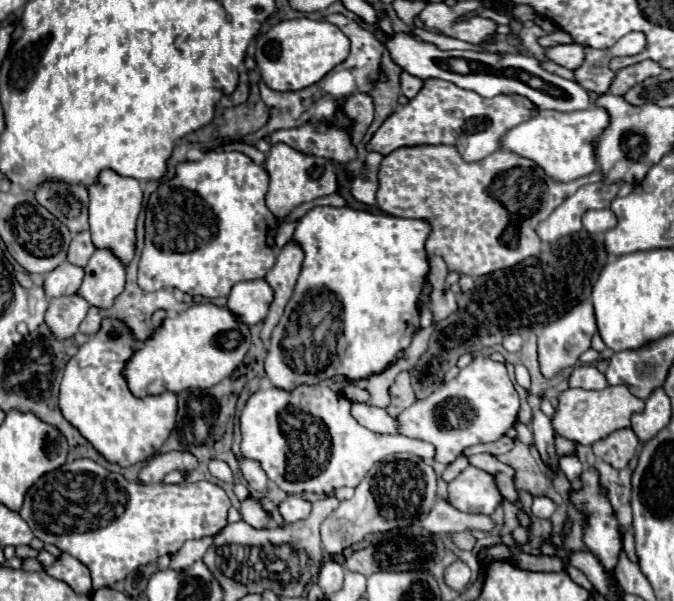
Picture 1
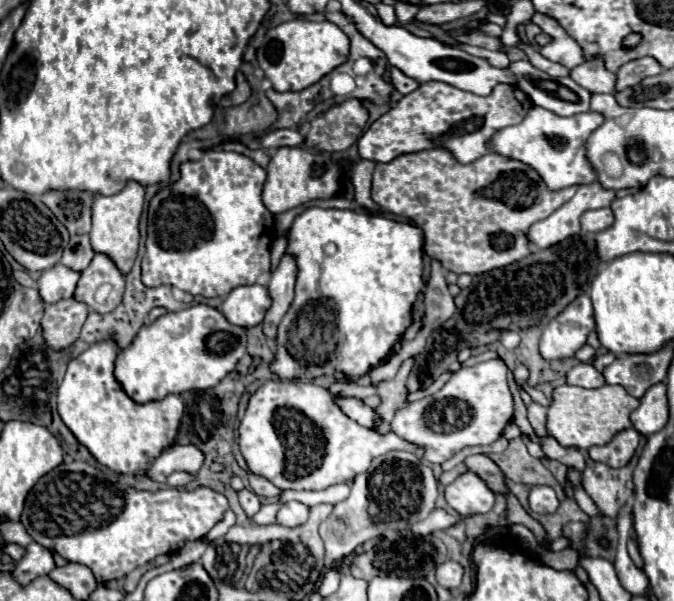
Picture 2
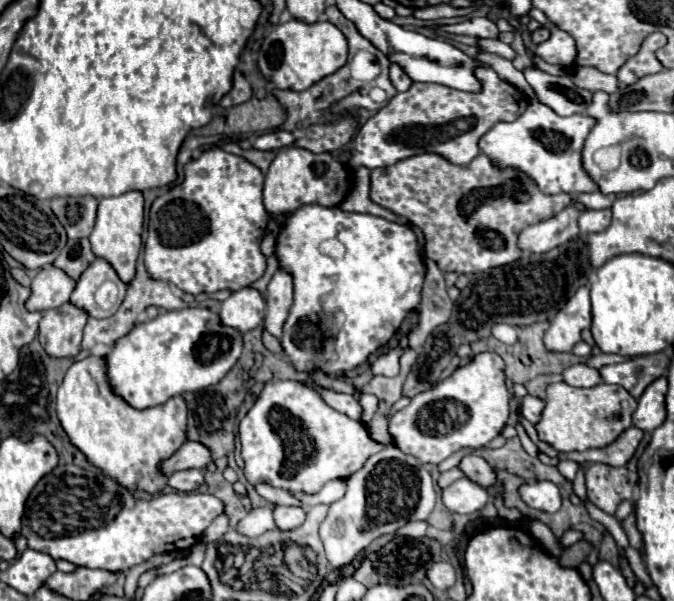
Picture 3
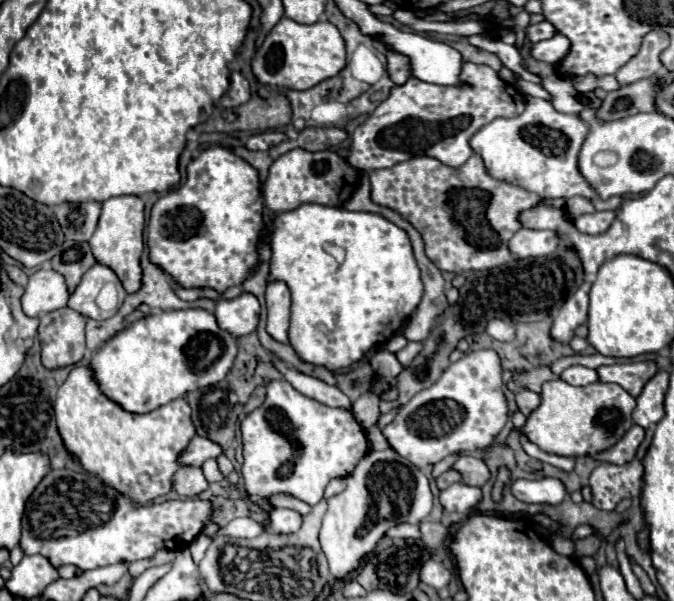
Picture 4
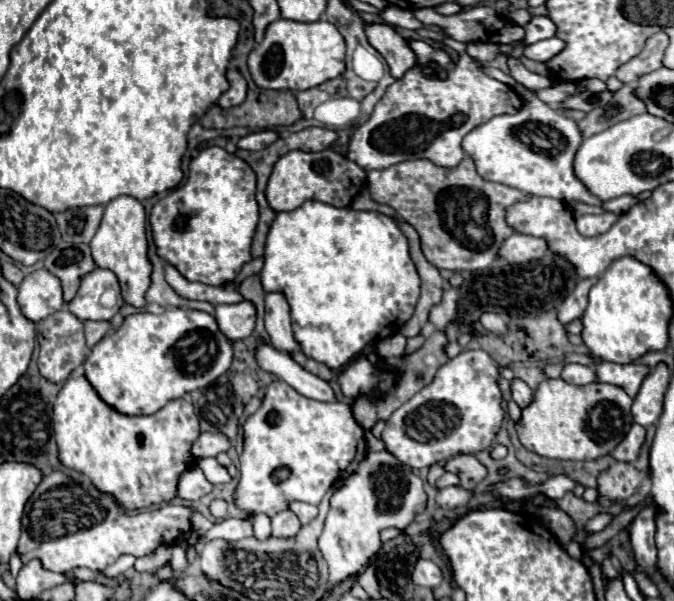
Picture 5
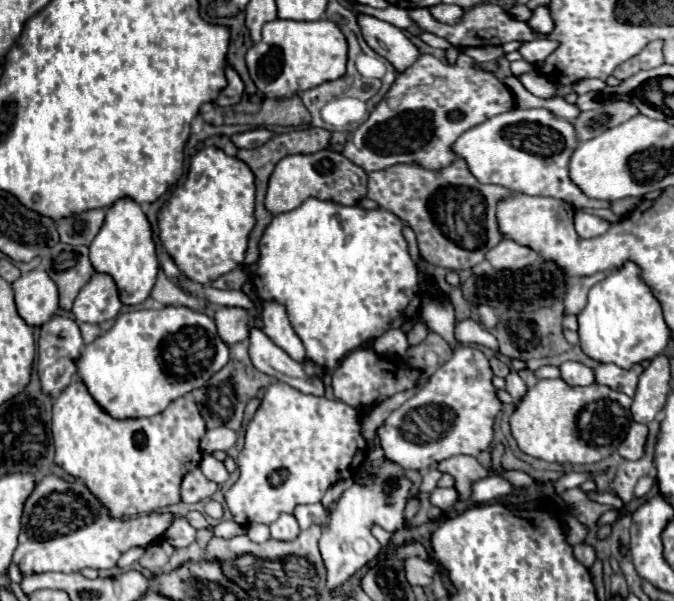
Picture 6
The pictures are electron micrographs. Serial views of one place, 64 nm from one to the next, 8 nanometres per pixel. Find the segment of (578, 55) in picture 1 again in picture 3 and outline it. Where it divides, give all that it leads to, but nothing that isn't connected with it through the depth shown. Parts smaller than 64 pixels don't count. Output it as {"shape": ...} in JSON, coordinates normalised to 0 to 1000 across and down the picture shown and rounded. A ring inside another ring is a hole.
{"shape":[[[789,13],[786,17],[786,30],[795,30],[807,47],[816,50],[816,63],[804,73],[798,73],[795,90],[801,97],[807,97],[816,106],[828,106],[837,113],[846,113],[855,103],[855,70],[849,67],[849,60],[843,60],[837,50],[825,47],[825,40],[819,40],[801,17]]]}

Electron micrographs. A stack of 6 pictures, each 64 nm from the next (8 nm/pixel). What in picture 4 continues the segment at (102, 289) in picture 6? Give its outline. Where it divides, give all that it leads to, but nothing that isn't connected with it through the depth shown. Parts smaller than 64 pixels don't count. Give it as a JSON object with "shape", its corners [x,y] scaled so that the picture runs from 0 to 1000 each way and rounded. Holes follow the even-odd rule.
{"shape":[[[139,439],[119,466],[119,473],[113,476],[113,483],[104,489],[104,499],[101,499],[101,509],[110,512],[113,519],[131,526],[131,529],[139,529],[139,532],[157,532],[163,526],[172,522],[172,516],[166,519],[154,519],[142,509],[142,493],[148,486],[148,479],[157,473],[157,469],[169,469],[175,479],[181,479],[175,459],[154,439]]]}

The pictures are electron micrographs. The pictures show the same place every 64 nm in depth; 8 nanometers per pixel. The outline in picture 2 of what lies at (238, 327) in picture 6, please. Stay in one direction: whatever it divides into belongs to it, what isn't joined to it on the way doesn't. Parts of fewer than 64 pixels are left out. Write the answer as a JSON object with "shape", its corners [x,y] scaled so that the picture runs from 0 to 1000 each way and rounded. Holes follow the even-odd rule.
{"shape":[[[371,473],[347,479],[332,499],[329,519],[344,539],[374,546],[392,532],[392,522],[401,512],[401,506],[404,499],[398,479],[389,473]]]}

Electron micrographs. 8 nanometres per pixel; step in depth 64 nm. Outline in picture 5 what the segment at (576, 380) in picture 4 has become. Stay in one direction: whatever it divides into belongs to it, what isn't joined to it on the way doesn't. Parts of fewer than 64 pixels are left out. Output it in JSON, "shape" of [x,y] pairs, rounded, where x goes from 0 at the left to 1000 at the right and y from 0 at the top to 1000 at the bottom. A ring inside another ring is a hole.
{"shape":[[[843,606],[834,616],[834,629],[843,639],[875,639],[875,636],[884,636],[881,612],[872,612],[872,609],[864,609],[864,606]]]}

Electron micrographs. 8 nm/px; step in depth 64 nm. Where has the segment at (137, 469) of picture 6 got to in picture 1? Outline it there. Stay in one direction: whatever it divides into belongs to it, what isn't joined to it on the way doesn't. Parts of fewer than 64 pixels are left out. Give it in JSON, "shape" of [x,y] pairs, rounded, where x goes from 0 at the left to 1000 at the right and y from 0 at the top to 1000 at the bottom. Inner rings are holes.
{"shape":[[[154,529],[148,552],[134,559],[101,599],[89,639],[89,682],[95,696],[116,712],[157,765],[178,775],[196,775],[231,752],[252,725],[264,686],[261,656],[255,652],[214,662],[193,652],[181,619],[205,579],[211,579],[211,569],[190,552],[181,532]]]}

